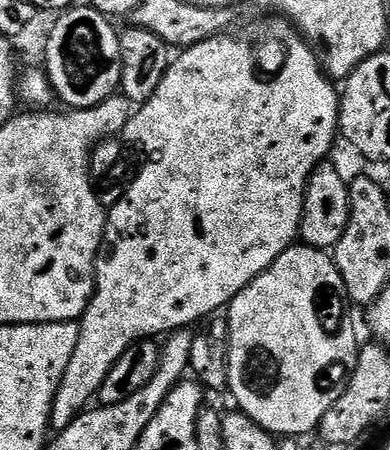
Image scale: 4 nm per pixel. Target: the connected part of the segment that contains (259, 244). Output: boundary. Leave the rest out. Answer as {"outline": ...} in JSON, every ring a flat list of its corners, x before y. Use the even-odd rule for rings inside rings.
{"outline":[[261,16,258,22,245,26,241,35,226,32,218,34,211,40,203,40,203,44,184,47,181,54,172,59,169,71,163,76,159,88,155,88,155,96,151,100,140,103,139,109,129,119,123,131,126,143,138,142,145,153,145,167,137,174,137,179,125,190,125,195,107,210,105,237,97,260,93,299,89,307,79,319,81,339,75,344,75,356,71,356,71,364,67,364,67,372,63,372,63,380,57,389,53,401,53,411,49,417,54,431,67,428,71,420,75,420,90,405,89,402,101,393,103,380,111,372,113,365,131,348,131,344,142,340,153,340,160,336,168,336,178,330,192,327,192,322,200,318,208,319,218,312,224,311,233,298,251,280,262,274,272,262,290,246,298,241,301,232,301,213,305,207,305,189,313,169,330,157,333,141,339,138,339,123,341,121,341,99,334,79,321,69,317,55,312,46,301,37,297,27,288,18,280,16]]}

